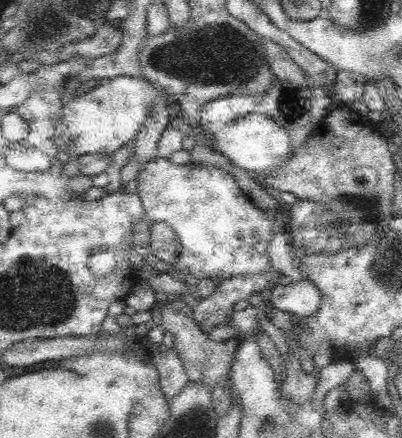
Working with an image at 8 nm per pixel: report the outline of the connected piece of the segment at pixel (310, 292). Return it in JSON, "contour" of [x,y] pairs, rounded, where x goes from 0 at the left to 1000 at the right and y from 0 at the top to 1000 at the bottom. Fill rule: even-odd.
{"contour":[[[756,635],[706,655],[679,651],[679,662],[692,664],[692,674],[672,676],[677,699],[719,712],[734,728],[776,721],[801,685],[791,655]]]}

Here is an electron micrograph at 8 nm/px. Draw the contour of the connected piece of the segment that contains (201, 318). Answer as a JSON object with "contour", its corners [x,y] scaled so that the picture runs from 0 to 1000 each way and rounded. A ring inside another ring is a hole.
{"contour":[[[689,626],[580,630],[552,639],[537,651],[532,667],[517,680],[498,680],[480,703],[475,728],[493,742],[545,744],[567,742],[567,728],[580,719],[580,699],[595,685],[612,683],[632,667],[652,667],[677,651]]]}

